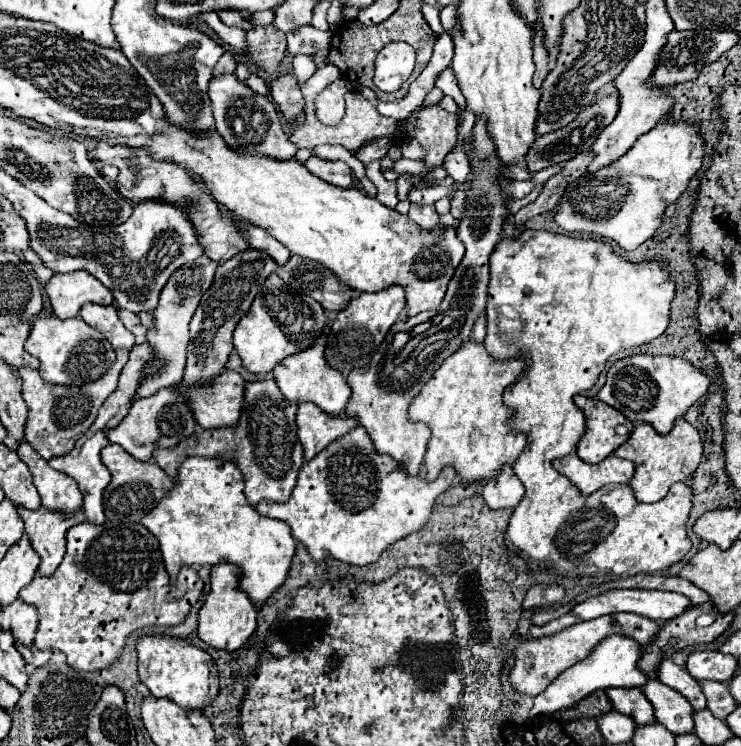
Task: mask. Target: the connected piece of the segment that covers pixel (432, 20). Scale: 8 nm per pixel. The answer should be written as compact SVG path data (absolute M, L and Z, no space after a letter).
M424 4L424 8L422 8L422 12L424 12L424 18L426 18L426 22L430 24L430 28L434 30L434 34L442 34L442 32L446 32L444 30L444 26L442 26L442 22L440 22L440 10L438 8L434 8L434 6L430 6L430 4Z

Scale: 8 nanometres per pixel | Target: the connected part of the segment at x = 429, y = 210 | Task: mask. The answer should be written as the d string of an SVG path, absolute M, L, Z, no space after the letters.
M410 206L410 212L408 212L408 218L412 222L416 222L418 226L422 228L434 228L438 226L438 214L434 210L434 206Z

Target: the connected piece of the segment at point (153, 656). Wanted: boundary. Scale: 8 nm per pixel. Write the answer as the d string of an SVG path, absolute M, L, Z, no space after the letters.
M160 634L140 638L138 672L154 698L168 698L186 710L204 710L218 696L218 670L212 656L186 640Z

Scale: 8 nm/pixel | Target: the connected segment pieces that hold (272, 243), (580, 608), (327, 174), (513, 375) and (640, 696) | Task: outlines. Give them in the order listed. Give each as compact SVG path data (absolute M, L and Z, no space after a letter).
M246 222L246 226L242 228L242 232L244 232L244 236L248 238L248 242L250 242L252 248L262 248L262 250L268 252L278 264L286 264L286 260L290 258L290 250L286 250L286 248L284 248L276 238L272 238L266 230L262 230L262 228Z
M608 590L600 596L594 596L594 598L588 598L586 602L574 606L566 616L558 618L558 620L552 620L550 624L544 624L544 626L532 626L530 628L530 638L532 640L538 640L538 638L544 638L544 636L550 636L550 634L556 634L556 632L562 632L578 622L584 622L584 620L594 620L594 618L600 618L600 616L606 616L606 614L614 614L614 612L634 612L634 614L640 614L644 618L650 618L650 620L660 620L660 622L668 622L676 616L680 616L686 608L690 608L692 602L690 598L686 596L680 596L680 594L674 594L674 592L662 592L662 590Z
M316 156L308 158L304 162L304 166L318 178L326 180L328 184L340 186L340 188L350 188L352 186L352 172L344 162L328 162L328 160L320 160Z
M472 340L442 362L408 410L412 422L424 422L432 430L424 456L428 482L436 480L446 466L454 468L462 482L488 482L504 466L518 460L526 438L506 426L512 410L502 404L502 392L518 378L522 368L524 362L518 358L506 362L492 360L484 346Z
M610 688L606 690L606 694L610 696L614 708L630 716L636 722L636 726L644 726L644 724L648 726L656 722L652 704L644 696L642 688Z

